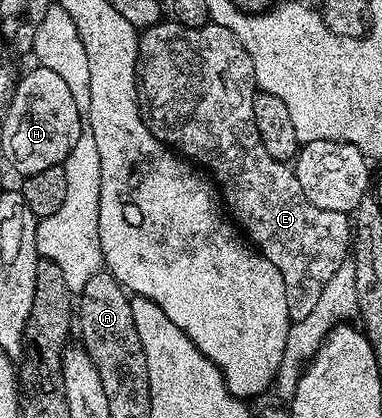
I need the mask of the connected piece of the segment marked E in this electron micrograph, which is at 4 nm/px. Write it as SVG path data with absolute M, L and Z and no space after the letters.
M162 20L156 26L149 26L146 30L140 31L139 52L137 53L137 77L139 79L137 83L137 98L141 101L141 113L145 116L145 123L149 125L149 131L156 138L160 138L166 146L176 151L176 153L192 160L198 167L208 171L212 181L219 187L220 197L223 199L228 213L235 219L236 225L243 231L246 239L256 246L263 256L267 256L267 260L271 260L271 264L275 264L275 268L279 268L279 272L283 276L283 284L287 284L287 308L289 309L290 323L303 320L305 316L310 315L315 304L318 303L319 296L322 295L323 286L327 284L327 280L350 257L351 218L349 214L344 214L343 212L327 212L326 210L315 208L311 204L311 200L307 200L307 196L303 196L303 188L299 188L299 180L297 175L293 173L292 165L276 162L274 158L267 156L267 148L263 148L261 137L259 136L259 128L255 124L253 95L257 90L257 81L255 80L255 68L251 64L249 46L244 42L240 42L233 35L232 30L222 26L206 24L199 28L187 28L183 23L176 20Z

